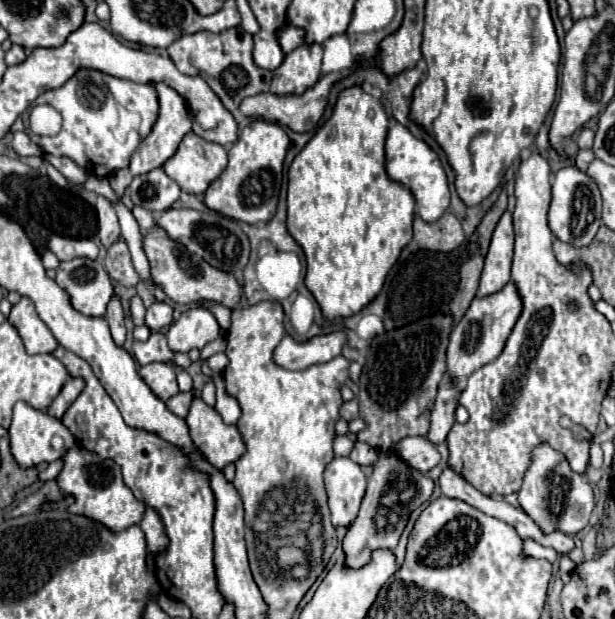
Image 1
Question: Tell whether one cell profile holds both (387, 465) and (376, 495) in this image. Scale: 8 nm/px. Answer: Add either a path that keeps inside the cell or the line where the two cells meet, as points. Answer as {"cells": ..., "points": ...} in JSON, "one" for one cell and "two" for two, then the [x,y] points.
{"cells":"one","points":[[381,480]]}

